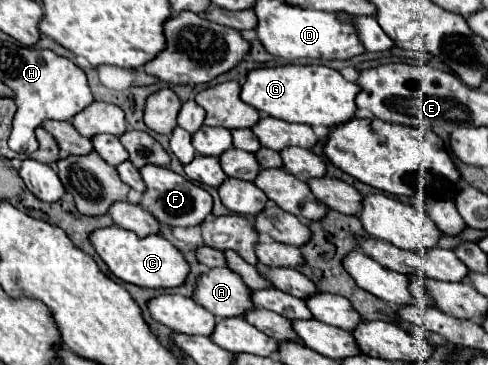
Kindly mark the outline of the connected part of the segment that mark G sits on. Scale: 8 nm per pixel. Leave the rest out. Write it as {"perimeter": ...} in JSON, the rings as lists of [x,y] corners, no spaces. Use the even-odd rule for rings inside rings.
{"perimeter":[[[284,65],[274,69],[254,69],[242,85],[242,101],[252,105],[264,115],[306,125],[338,127],[354,119],[356,95],[360,85],[346,81],[338,71],[324,65]]]}

